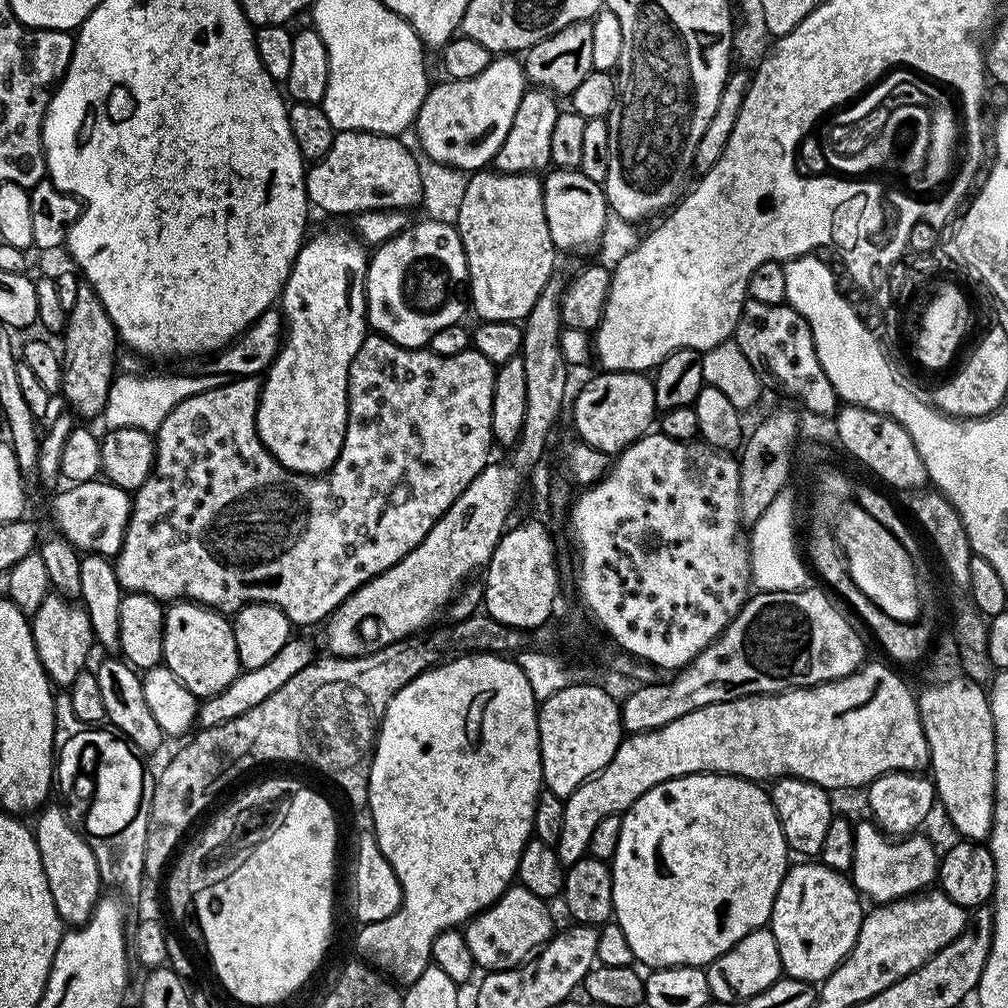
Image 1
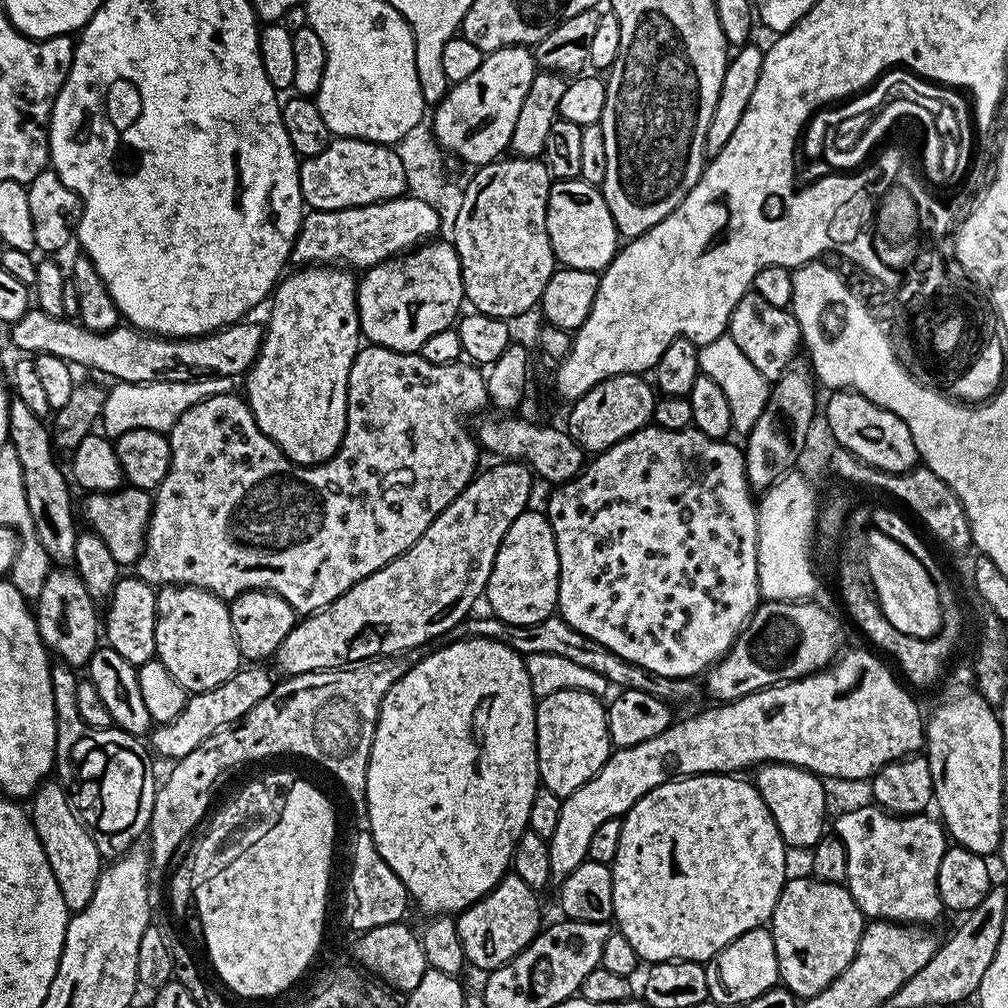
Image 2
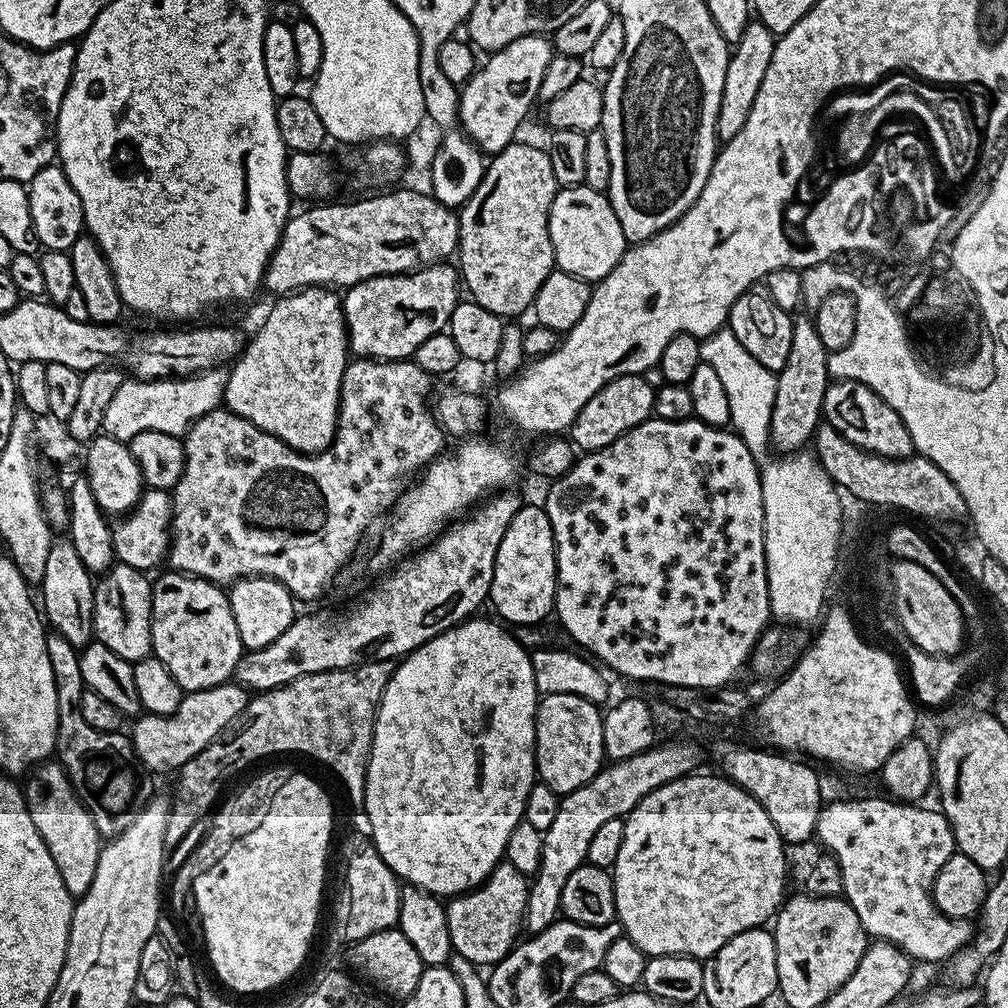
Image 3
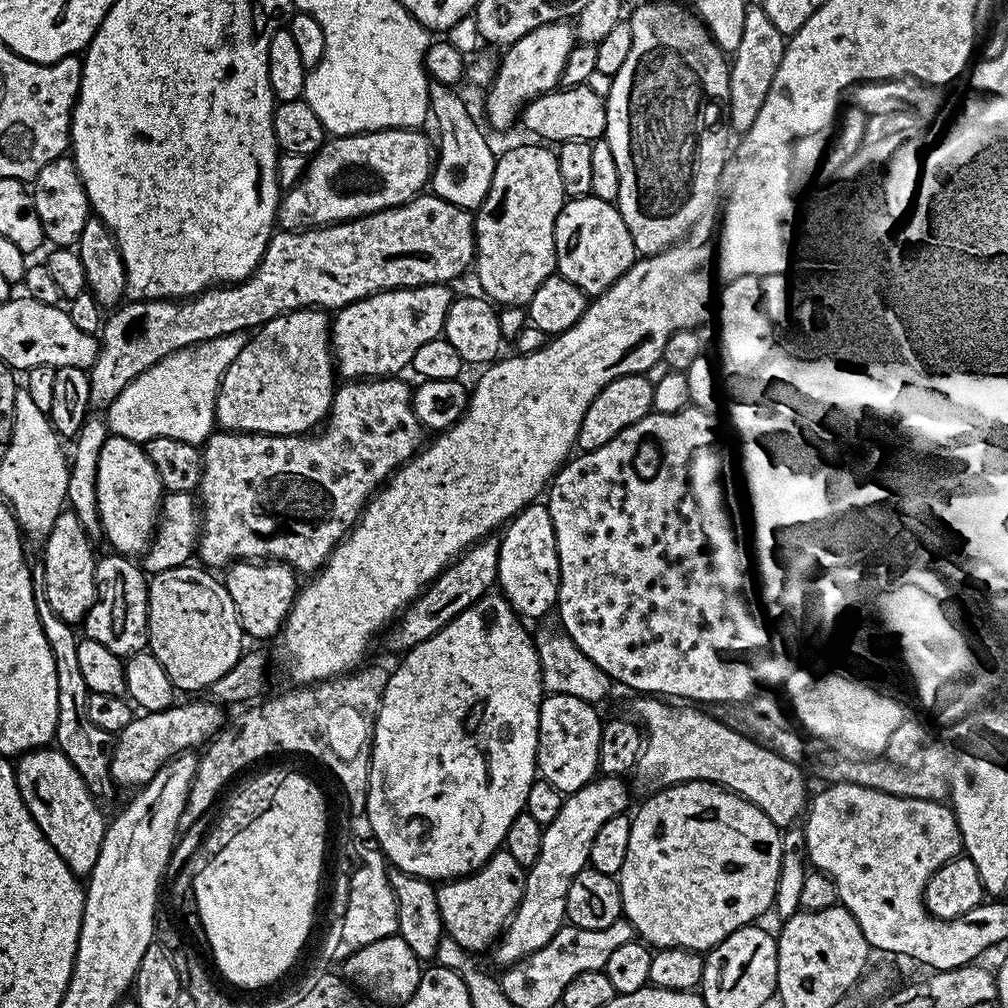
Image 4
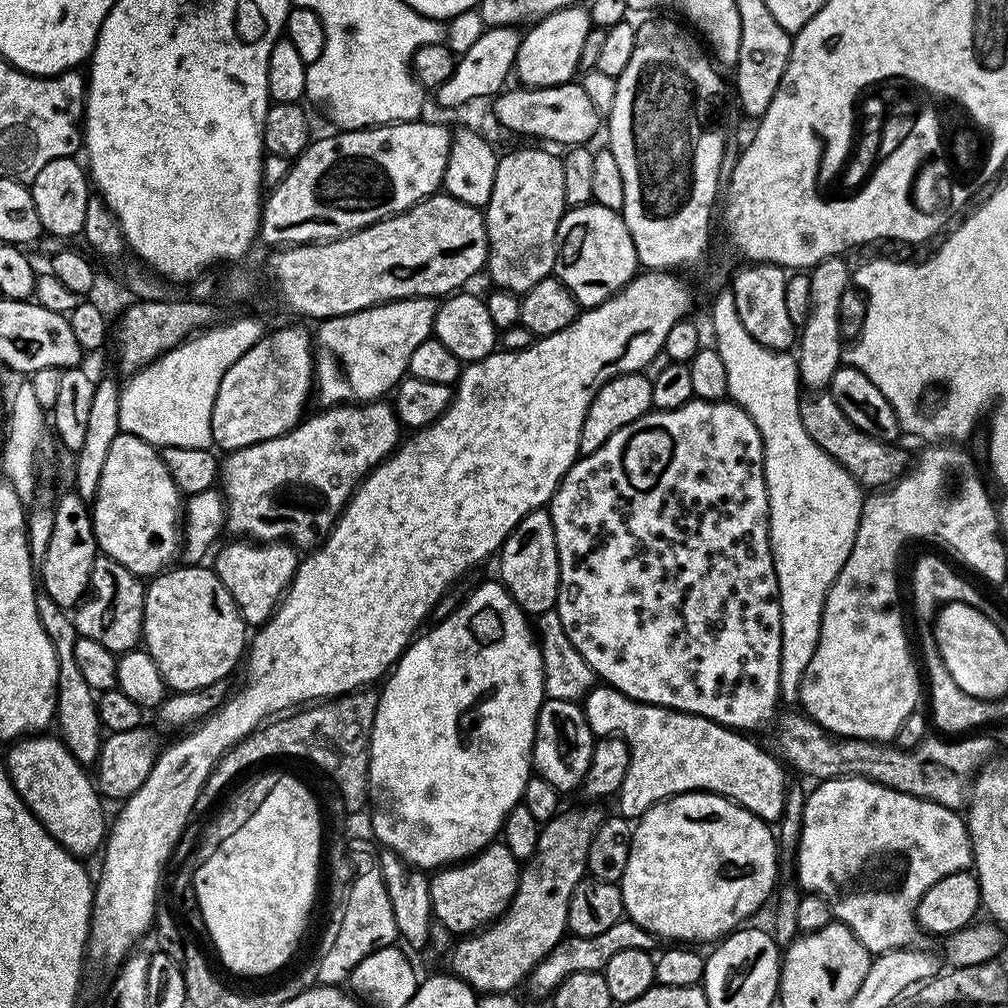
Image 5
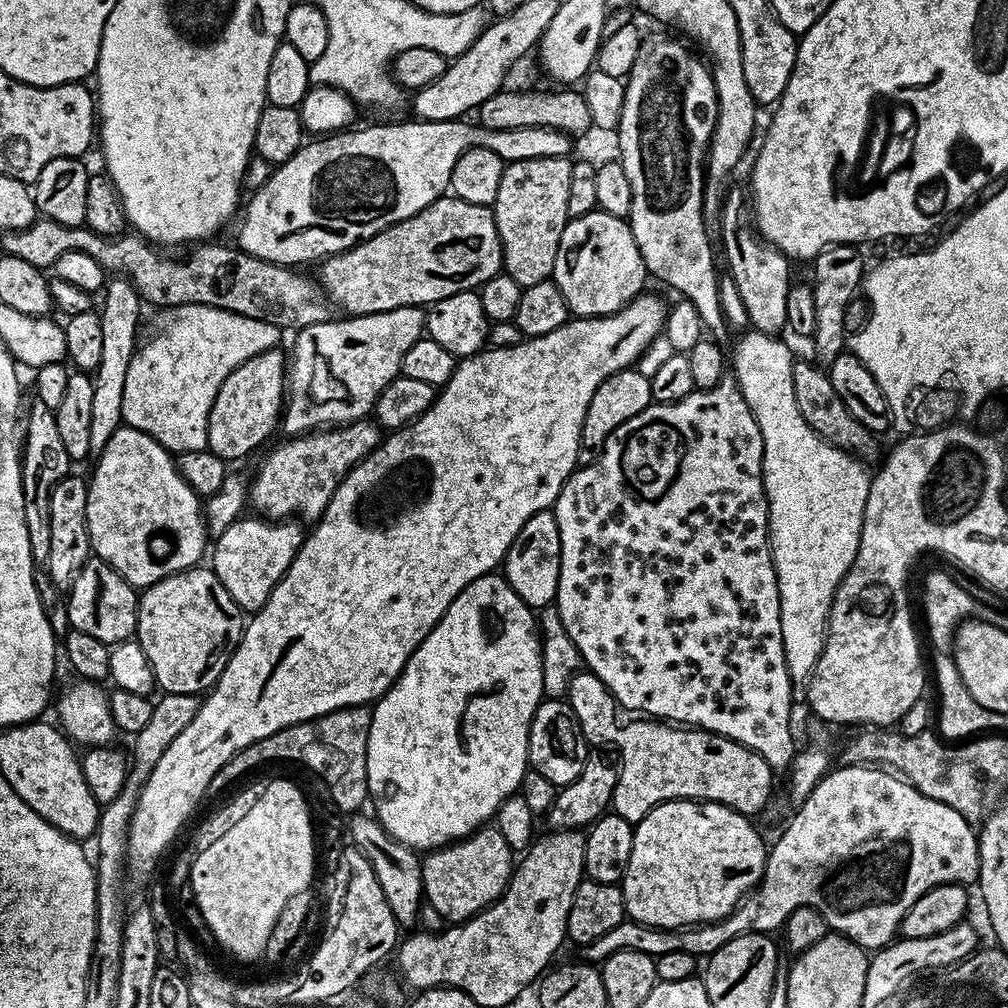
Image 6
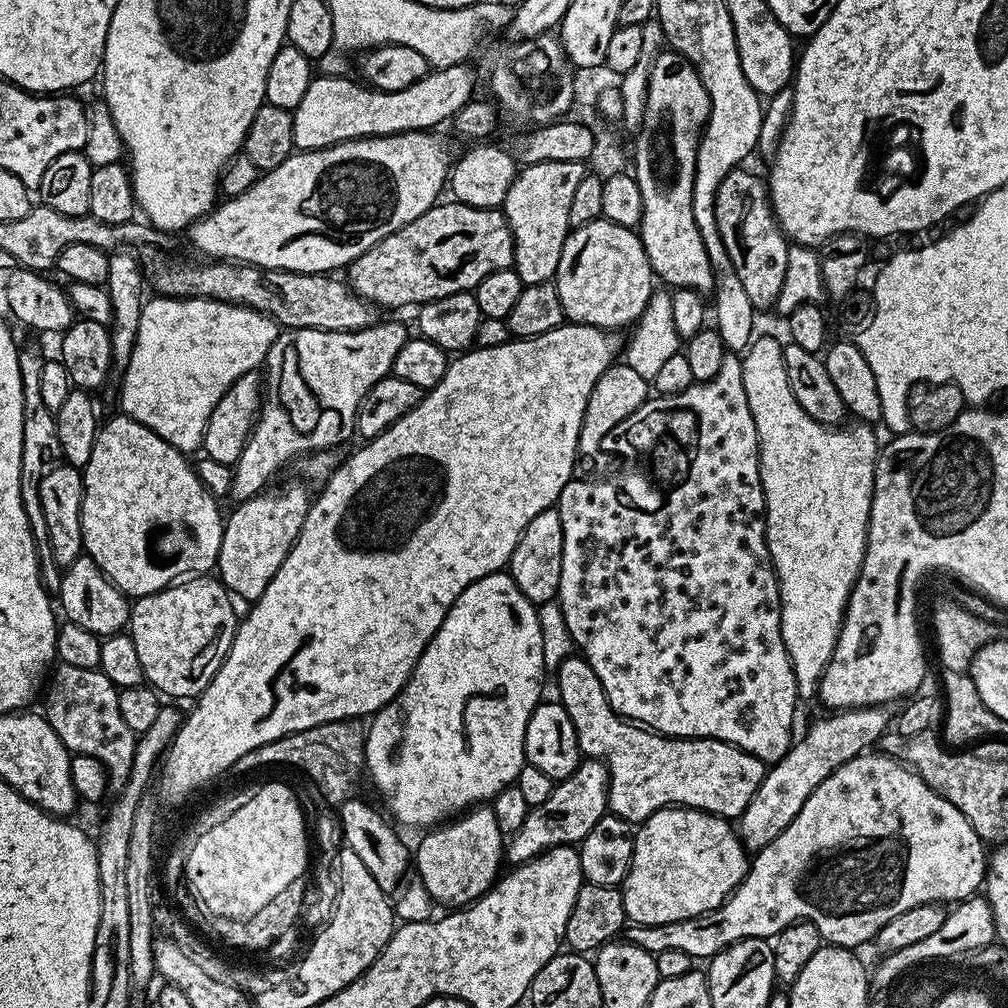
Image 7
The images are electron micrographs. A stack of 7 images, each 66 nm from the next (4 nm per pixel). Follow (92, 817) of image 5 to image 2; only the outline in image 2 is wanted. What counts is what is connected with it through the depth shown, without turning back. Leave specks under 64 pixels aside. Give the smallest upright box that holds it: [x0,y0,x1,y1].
[30,782,102,913]

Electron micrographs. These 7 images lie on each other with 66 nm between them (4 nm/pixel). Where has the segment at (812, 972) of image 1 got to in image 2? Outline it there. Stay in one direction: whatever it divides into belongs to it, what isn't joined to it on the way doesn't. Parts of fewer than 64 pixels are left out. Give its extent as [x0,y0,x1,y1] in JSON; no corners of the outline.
[770,874,865,998]

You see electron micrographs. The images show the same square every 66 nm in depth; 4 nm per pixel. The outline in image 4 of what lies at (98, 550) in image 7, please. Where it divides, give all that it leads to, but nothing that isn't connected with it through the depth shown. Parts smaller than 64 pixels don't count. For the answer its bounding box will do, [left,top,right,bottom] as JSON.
[98,435,161,553]

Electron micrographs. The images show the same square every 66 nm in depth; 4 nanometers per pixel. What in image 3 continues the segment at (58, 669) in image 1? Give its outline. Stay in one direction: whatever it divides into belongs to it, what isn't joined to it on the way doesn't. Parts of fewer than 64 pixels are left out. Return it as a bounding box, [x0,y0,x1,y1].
[38,538,96,650]

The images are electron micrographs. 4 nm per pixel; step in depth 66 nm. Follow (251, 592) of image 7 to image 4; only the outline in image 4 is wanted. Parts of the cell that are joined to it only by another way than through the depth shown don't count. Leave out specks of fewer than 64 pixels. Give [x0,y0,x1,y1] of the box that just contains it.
[223,560,298,640]

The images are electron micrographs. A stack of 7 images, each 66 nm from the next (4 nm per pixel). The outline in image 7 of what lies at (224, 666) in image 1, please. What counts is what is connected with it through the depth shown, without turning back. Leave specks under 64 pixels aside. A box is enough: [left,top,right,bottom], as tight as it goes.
[128,574,238,698]

